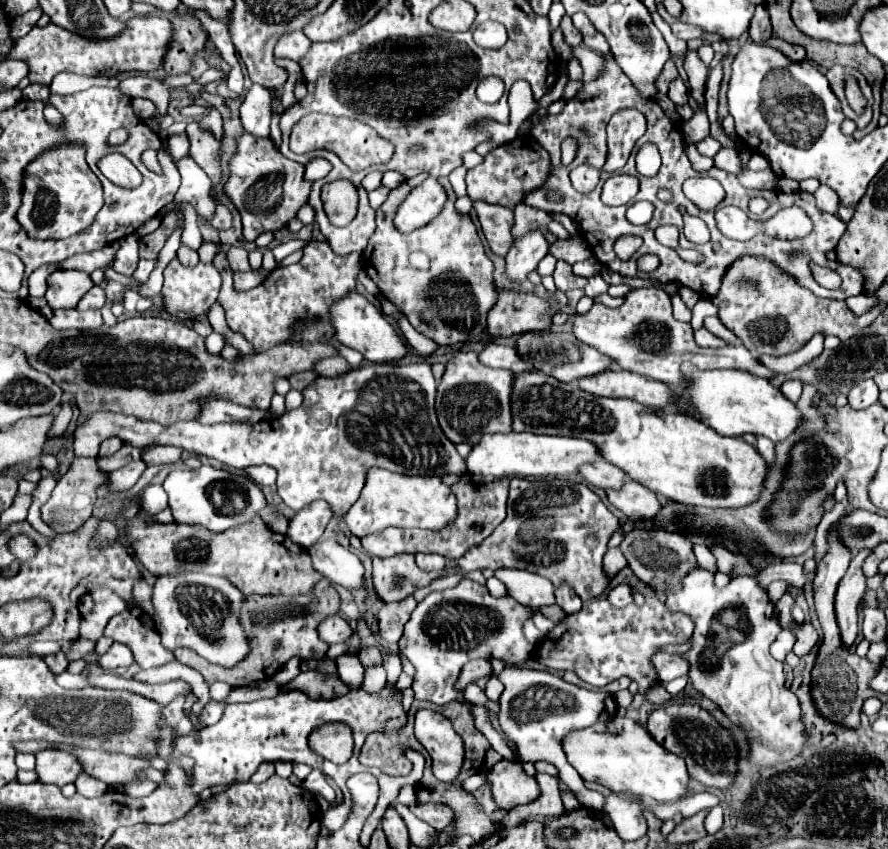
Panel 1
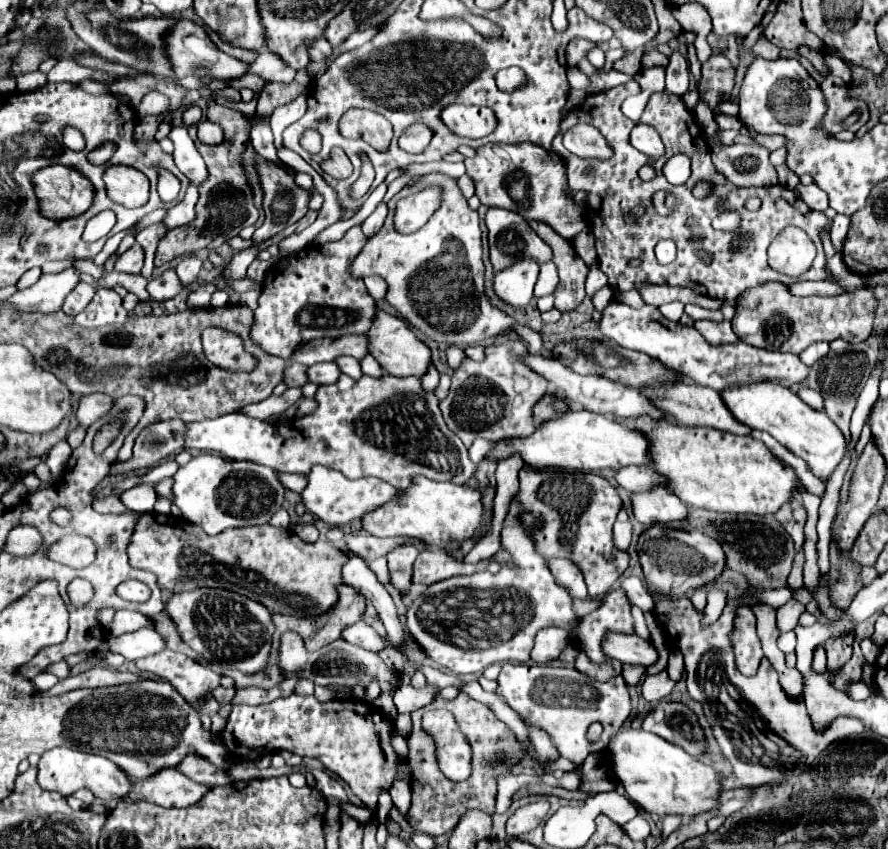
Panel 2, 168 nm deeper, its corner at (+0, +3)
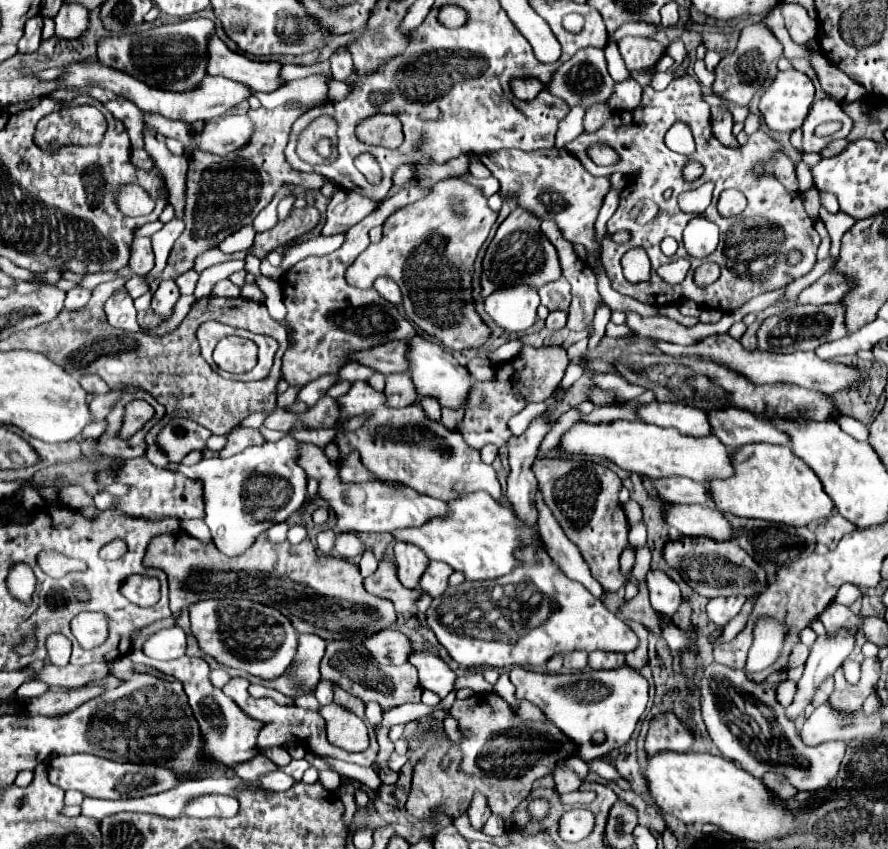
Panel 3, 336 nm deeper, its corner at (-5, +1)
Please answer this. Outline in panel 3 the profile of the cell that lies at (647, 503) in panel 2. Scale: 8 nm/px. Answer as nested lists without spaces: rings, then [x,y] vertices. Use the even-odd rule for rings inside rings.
[[[666,505],[666,521],[688,537],[710,537],[714,541],[730,541],[734,537],[734,527],[718,509],[706,509],[704,505]]]

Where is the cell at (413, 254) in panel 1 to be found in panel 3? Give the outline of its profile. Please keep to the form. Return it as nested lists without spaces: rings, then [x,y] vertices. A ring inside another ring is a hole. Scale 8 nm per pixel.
[[[448,177],[444,181],[438,181],[434,185],[434,189],[428,193],[428,197],[398,209],[384,221],[382,239],[378,243],[372,243],[348,267],[346,281],[348,281],[348,285],[358,287],[358,289],[370,289],[374,279],[390,277],[398,283],[398,287],[404,295],[404,309],[406,309],[408,319],[412,323],[416,323],[422,331],[436,337],[444,347],[448,347],[452,351],[482,347],[486,343],[486,339],[490,337],[490,329],[474,311],[470,281],[472,281],[472,267],[474,267],[476,253],[478,253],[480,245],[486,241],[492,225],[496,223],[496,217],[498,217],[498,213],[494,213],[488,207],[486,197],[478,187],[462,181],[460,177]],[[454,197],[462,199],[464,213],[460,217],[456,217],[450,209],[450,203]]]

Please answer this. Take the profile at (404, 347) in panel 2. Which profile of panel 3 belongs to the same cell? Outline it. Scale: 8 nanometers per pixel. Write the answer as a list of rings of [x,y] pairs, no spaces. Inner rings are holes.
[[[414,337],[412,341],[408,341],[408,345],[410,345],[410,375],[416,385],[418,395],[434,397],[442,407],[448,407],[448,409],[464,407],[472,389],[472,379],[470,379],[468,369],[460,365],[452,357],[452,353],[438,343],[426,341],[422,337]]]

